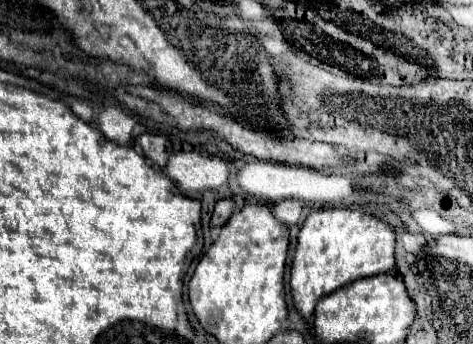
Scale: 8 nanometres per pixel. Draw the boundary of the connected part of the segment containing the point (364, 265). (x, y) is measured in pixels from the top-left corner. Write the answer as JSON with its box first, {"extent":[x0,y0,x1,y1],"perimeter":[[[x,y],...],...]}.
{"extent":[290,209,394,319],"perimeter":[[[318,209],[312,211],[300,233],[290,267],[290,291],[296,313],[312,319],[316,303],[326,295],[358,279],[394,271],[394,229],[360,209]]]}

